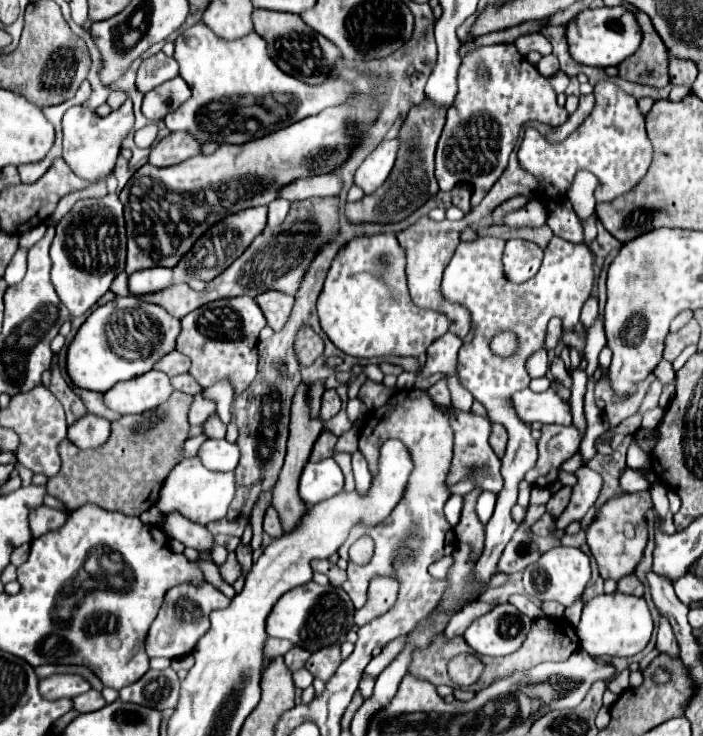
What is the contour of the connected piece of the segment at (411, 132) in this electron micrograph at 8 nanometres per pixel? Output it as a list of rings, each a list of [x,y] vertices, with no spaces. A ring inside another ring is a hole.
[[[422,102],[422,106],[414,106],[404,122],[404,128],[400,132],[402,152],[398,152],[398,162],[394,170],[390,172],[390,178],[370,196],[364,196],[358,202],[346,204],[346,218],[352,224],[364,224],[364,222],[378,222],[378,224],[392,224],[406,220],[412,212],[422,208],[428,198],[432,198],[440,188],[434,178],[434,152],[436,142],[440,138],[444,126],[444,118],[434,118],[434,110]]]

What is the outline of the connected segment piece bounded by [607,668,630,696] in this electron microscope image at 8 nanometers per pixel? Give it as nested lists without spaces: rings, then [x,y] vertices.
[[[627,668],[624,671],[622,671],[613,681],[609,683],[607,689],[619,696],[626,689],[629,688],[629,676],[630,670]]]

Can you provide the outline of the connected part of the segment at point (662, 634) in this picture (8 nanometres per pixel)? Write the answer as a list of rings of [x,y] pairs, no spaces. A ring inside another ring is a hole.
[[[660,616],[660,626],[658,626],[658,642],[656,642],[656,648],[660,652],[666,652],[670,656],[678,656],[680,648],[678,648],[678,640],[674,636],[674,630],[672,630],[672,624]]]

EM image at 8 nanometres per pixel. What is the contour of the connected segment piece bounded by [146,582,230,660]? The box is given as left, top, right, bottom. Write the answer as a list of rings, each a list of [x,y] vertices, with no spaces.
[[[210,582],[202,584],[178,584],[166,592],[166,610],[160,610],[156,620],[150,626],[148,638],[146,638],[146,652],[150,658],[164,656],[164,658],[176,658],[182,654],[190,654],[202,634],[210,628],[208,614],[216,608],[226,608],[230,604],[230,598],[226,598],[218,588],[214,588]]]

